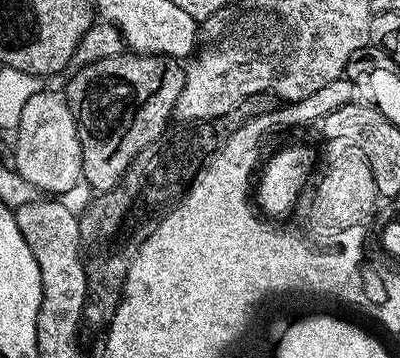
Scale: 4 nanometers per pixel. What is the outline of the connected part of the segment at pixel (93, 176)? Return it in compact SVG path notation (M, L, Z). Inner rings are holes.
M123 54L92 62L73 73L69 79L71 80L64 85L64 91L67 106L75 118L80 150L83 152L82 180L95 193L107 192L120 182L120 178L124 178L136 154L140 154L140 150L156 142L167 131L166 123L174 116L176 98L180 98L180 90L184 90L185 67L173 56Z

